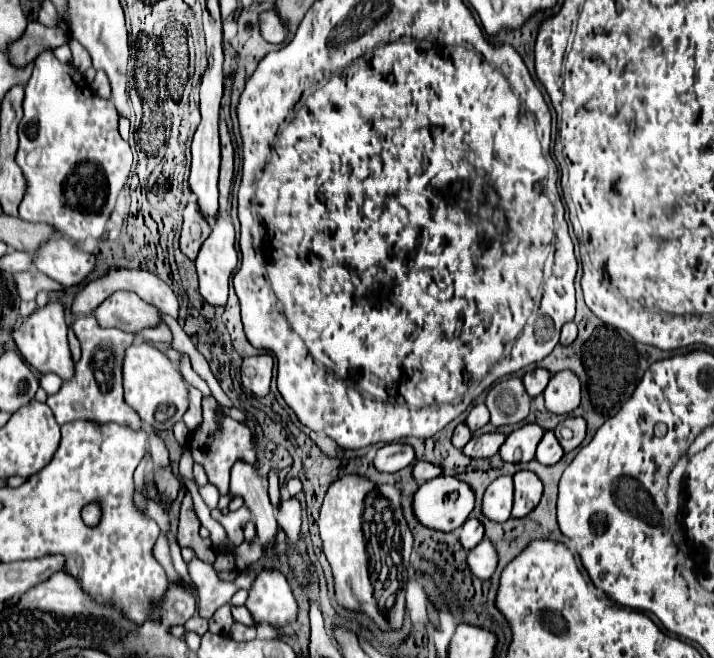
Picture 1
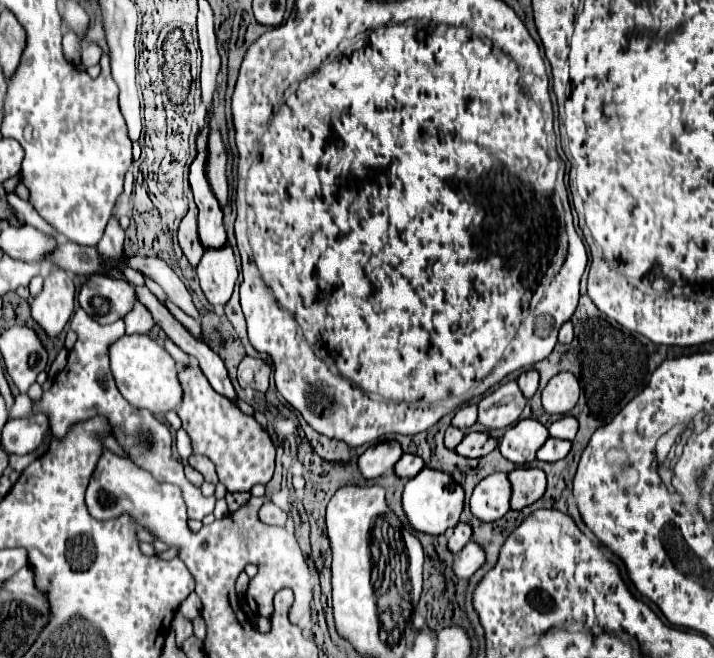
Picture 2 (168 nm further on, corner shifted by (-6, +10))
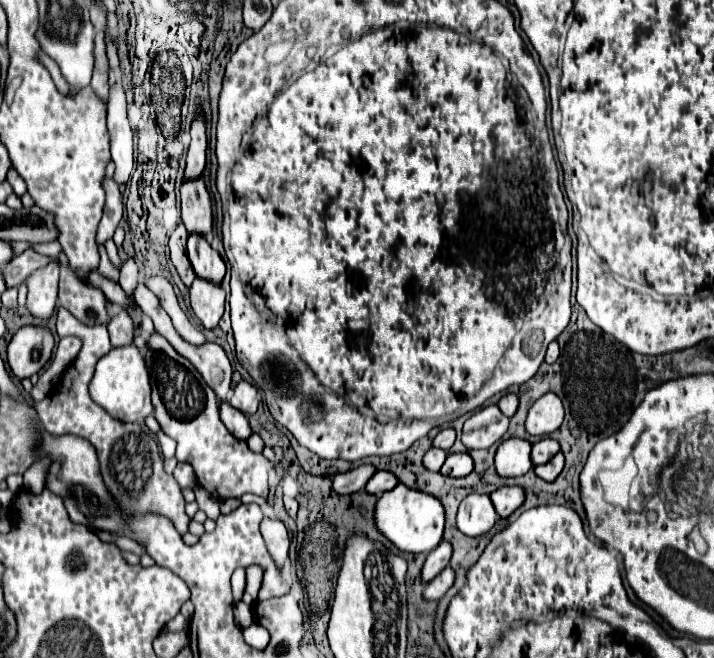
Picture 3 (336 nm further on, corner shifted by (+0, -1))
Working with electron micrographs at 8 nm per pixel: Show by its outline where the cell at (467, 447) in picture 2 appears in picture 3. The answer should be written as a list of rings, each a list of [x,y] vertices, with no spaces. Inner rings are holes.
[[[460,452],[460,454],[448,454],[440,472],[446,476],[462,478],[462,476],[468,476],[472,470],[474,470],[472,456],[468,452]]]

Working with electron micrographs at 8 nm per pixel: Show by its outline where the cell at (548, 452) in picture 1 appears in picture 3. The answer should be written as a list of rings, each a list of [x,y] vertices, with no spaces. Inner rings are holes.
[[[558,452],[552,460],[548,460],[548,464],[538,464],[538,466],[534,468],[534,472],[536,472],[536,476],[540,476],[542,480],[552,482],[552,480],[556,480],[556,476],[562,472],[562,468],[564,468],[564,454]]]

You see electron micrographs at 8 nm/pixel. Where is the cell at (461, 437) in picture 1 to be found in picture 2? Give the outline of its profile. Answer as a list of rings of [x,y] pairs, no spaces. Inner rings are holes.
[[[448,427],[446,429],[446,435],[444,435],[444,447],[446,449],[454,449],[460,441],[462,441],[464,433],[460,429],[454,429],[454,427]]]

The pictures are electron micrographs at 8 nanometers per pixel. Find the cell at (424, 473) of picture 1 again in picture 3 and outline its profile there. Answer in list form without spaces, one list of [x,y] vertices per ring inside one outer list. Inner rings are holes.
[[[378,470],[372,478],[370,478],[370,482],[366,484],[366,490],[370,492],[370,494],[384,494],[384,492],[388,492],[388,490],[392,490],[394,486],[398,484],[398,480],[396,480],[396,476],[392,476],[392,472],[386,472],[386,470]]]

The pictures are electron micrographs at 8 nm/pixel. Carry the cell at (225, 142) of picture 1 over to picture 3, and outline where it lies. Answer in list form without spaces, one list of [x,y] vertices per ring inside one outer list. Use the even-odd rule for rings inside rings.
[[[204,176],[188,180],[180,188],[182,192],[182,222],[188,232],[206,236],[212,230],[212,198],[204,184]]]

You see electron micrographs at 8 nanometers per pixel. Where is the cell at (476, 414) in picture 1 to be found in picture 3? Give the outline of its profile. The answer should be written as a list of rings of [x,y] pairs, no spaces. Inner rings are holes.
[[[444,428],[440,430],[440,434],[434,438],[434,446],[442,448],[442,450],[450,450],[450,446],[456,440],[456,430],[454,428]]]

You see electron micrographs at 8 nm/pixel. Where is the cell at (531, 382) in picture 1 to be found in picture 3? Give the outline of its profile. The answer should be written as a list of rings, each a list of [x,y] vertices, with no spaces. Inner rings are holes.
[[[510,392],[510,394],[502,396],[502,398],[500,398],[500,402],[498,402],[500,410],[502,410],[506,416],[514,416],[514,414],[516,414],[518,404],[520,404],[520,398],[518,398],[518,394],[514,394],[514,392]]]

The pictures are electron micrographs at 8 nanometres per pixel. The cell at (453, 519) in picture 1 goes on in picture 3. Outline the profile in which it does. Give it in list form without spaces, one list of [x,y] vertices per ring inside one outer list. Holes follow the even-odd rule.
[[[398,484],[396,488],[382,494],[382,498],[376,502],[376,526],[378,530],[394,542],[394,546],[400,552],[430,552],[434,550],[444,536],[444,506],[440,506],[440,500],[426,492],[416,492],[404,484]]]

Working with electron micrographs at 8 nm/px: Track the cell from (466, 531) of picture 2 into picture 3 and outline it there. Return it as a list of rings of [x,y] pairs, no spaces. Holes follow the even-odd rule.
[[[440,542],[426,558],[426,564],[422,568],[422,582],[430,582],[434,576],[438,576],[446,566],[452,556],[452,544]]]

